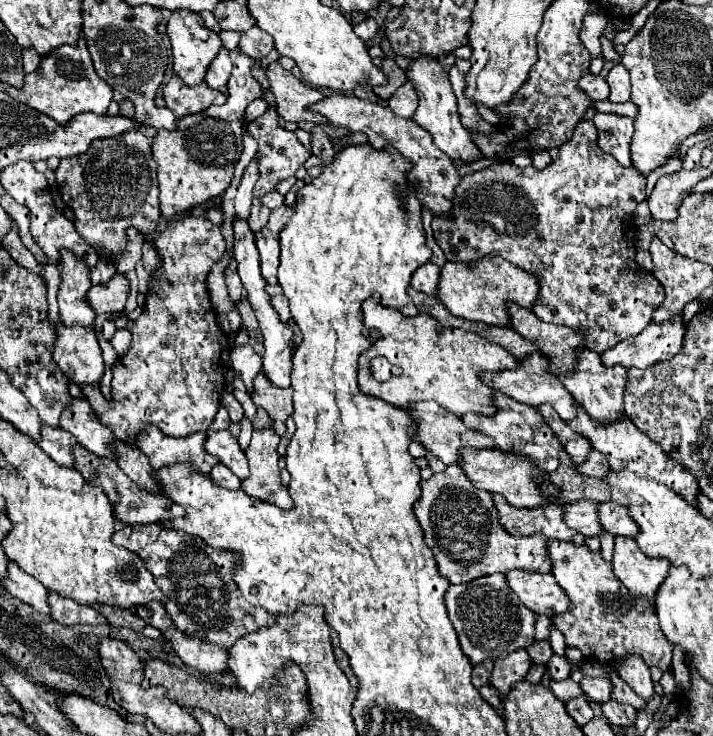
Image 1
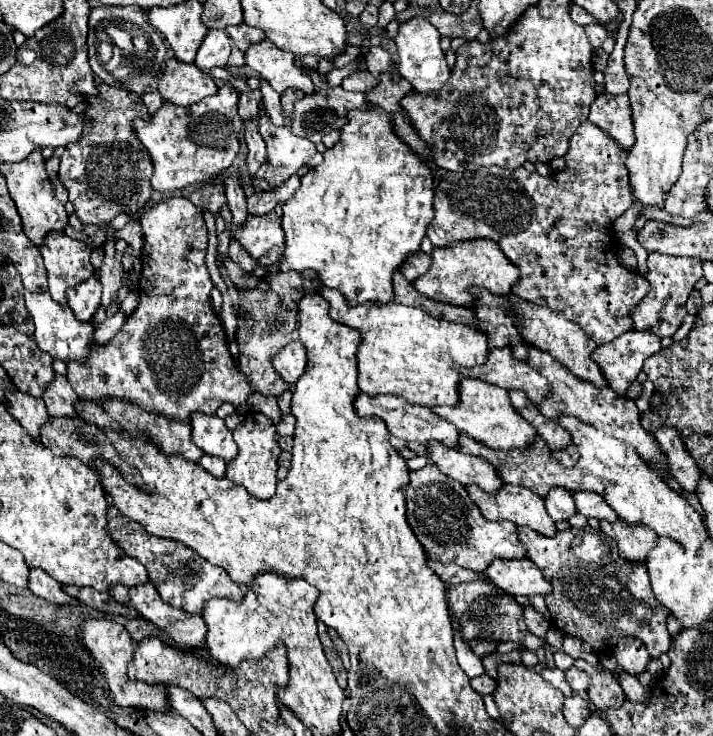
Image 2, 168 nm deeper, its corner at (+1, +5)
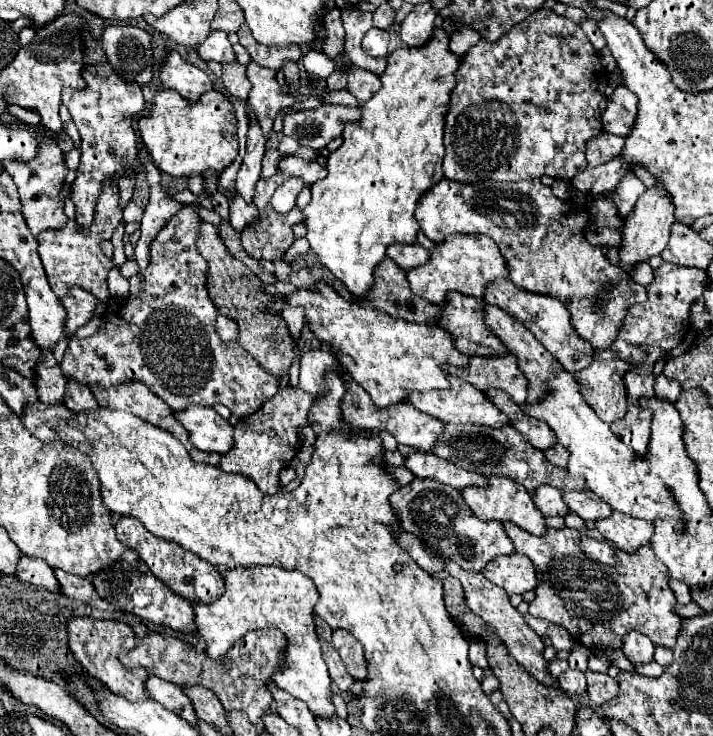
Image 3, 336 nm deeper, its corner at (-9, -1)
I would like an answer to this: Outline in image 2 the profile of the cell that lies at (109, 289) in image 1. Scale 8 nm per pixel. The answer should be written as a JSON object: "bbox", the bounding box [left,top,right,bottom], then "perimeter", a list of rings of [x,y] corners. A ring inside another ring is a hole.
{"bbox":[65,277,101,321],"perimeter":[[[89,277],[87,281],[71,287],[65,291],[67,295],[67,305],[71,307],[73,315],[79,321],[89,321],[97,307],[99,307],[99,299],[101,299],[101,283],[97,277]]]}

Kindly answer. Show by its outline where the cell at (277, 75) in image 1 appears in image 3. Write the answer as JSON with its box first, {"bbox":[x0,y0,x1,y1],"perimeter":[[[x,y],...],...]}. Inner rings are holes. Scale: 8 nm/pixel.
{"bbox":[239,25,303,73],"perimeter":[[[243,25],[239,31],[239,43],[249,51],[251,55],[251,61],[255,61],[257,65],[261,67],[267,67],[267,69],[273,69],[275,73],[279,73],[285,65],[285,61],[299,61],[303,57],[303,51],[299,47],[289,47],[289,49],[281,49],[281,47],[267,47],[267,45],[261,45],[253,39],[251,31],[247,25]]]}

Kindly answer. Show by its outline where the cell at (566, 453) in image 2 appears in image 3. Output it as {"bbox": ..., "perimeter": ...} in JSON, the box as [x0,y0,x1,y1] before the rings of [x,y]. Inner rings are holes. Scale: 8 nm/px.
{"bbox":[545,445,569,467],"perimeter":[[[555,445],[555,447],[547,449],[547,451],[545,451],[545,455],[547,455],[547,459],[549,459],[553,465],[557,465],[557,467],[567,467],[567,461],[569,461],[569,451],[567,451],[565,447]]]}

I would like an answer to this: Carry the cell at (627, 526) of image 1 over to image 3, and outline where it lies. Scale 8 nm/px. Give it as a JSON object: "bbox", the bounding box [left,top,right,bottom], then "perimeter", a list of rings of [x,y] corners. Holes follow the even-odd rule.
{"bbox":[563,491,613,521],"perimeter":[[[565,491],[563,493],[565,503],[569,505],[571,511],[575,511],[579,517],[583,517],[585,521],[597,521],[597,519],[607,519],[613,515],[611,507],[607,507],[607,503],[603,503],[599,497],[595,497],[593,493],[585,491]]]}

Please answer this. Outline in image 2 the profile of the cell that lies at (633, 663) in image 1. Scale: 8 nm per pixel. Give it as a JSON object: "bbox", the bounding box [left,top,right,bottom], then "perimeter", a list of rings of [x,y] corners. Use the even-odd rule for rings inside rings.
{"bbox":[613,637,651,675],"perimeter":[[[625,637],[625,641],[619,641],[615,645],[613,653],[615,653],[619,665],[631,675],[645,671],[647,663],[651,659],[645,645],[641,645],[641,641],[637,641],[637,637]]]}

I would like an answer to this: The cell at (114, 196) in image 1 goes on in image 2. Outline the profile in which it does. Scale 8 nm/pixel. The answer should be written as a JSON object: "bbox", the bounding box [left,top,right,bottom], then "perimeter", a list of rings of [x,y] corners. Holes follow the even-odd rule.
{"bbox":[59,83,153,225],"perimeter":[[[105,83],[99,85],[99,95],[85,97],[85,103],[87,103],[83,111],[85,125],[83,125],[81,137],[73,145],[65,147],[61,155],[59,179],[69,191],[69,201],[73,203],[75,215],[79,217],[79,221],[85,225],[97,225],[97,223],[109,223],[119,213],[129,213],[129,215],[137,213],[151,197],[149,181],[153,173],[153,163],[133,131],[133,121],[137,117],[149,117],[149,113],[137,93],[129,93],[127,89],[105,85]]]}

